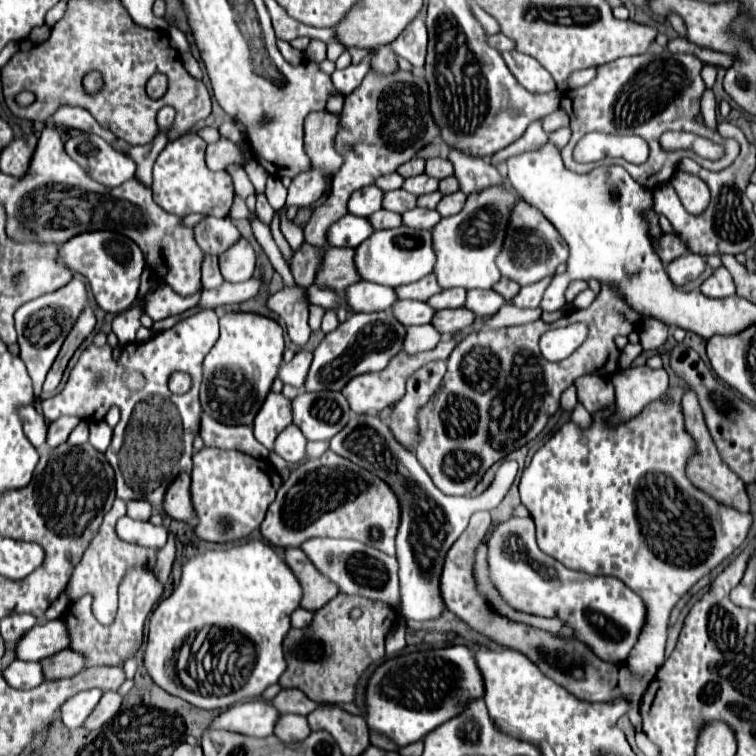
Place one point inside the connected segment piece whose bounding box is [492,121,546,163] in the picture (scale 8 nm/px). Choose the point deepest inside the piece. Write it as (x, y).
(534, 137)

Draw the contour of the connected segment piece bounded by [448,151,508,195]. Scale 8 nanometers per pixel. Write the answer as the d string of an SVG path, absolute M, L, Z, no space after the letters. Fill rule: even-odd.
M454 151L448 155L448 159L454 163L454 169L456 169L454 175L460 181L460 191L464 191L466 195L474 191L482 191L484 187L490 187L490 185L504 185L504 183L508 185L508 181L500 177L496 167L486 157Z

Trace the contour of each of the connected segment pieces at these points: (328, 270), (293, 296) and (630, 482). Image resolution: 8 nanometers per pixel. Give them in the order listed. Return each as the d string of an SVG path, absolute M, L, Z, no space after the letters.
M332 247L326 253L326 261L324 261L324 269L320 271L320 275L314 279L314 283L318 287L328 287L328 289L336 289L336 291L344 291L348 285L354 285L360 281L360 273L354 265L354 255L356 251L350 247Z
M284 287L266 301L266 307L282 319L290 341L296 347L306 347L310 339L310 327L306 325L308 323L306 289L302 291L300 287L294 289Z
M668 387L664 395L648 403L636 417L616 425L612 423L616 403L594 411L588 429L580 429L574 421L564 423L562 429L534 453L518 486L521 502L536 523L538 547L546 555L576 571L614 575L644 597L650 625L626 660L632 672L638 675L656 672L664 663L666 621L672 607L696 581L710 575L710 571L732 555L744 543L752 527L752 513L742 513L730 505L718 503L686 477L688 457L694 457L698 447L690 433L686 433L680 405L682 397L684 387Z

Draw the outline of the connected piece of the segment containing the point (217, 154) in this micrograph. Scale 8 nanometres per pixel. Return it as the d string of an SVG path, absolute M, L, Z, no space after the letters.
M222 137L218 143L208 145L208 149L206 149L206 167L210 171L222 171L230 163L240 163L240 151L232 141Z

